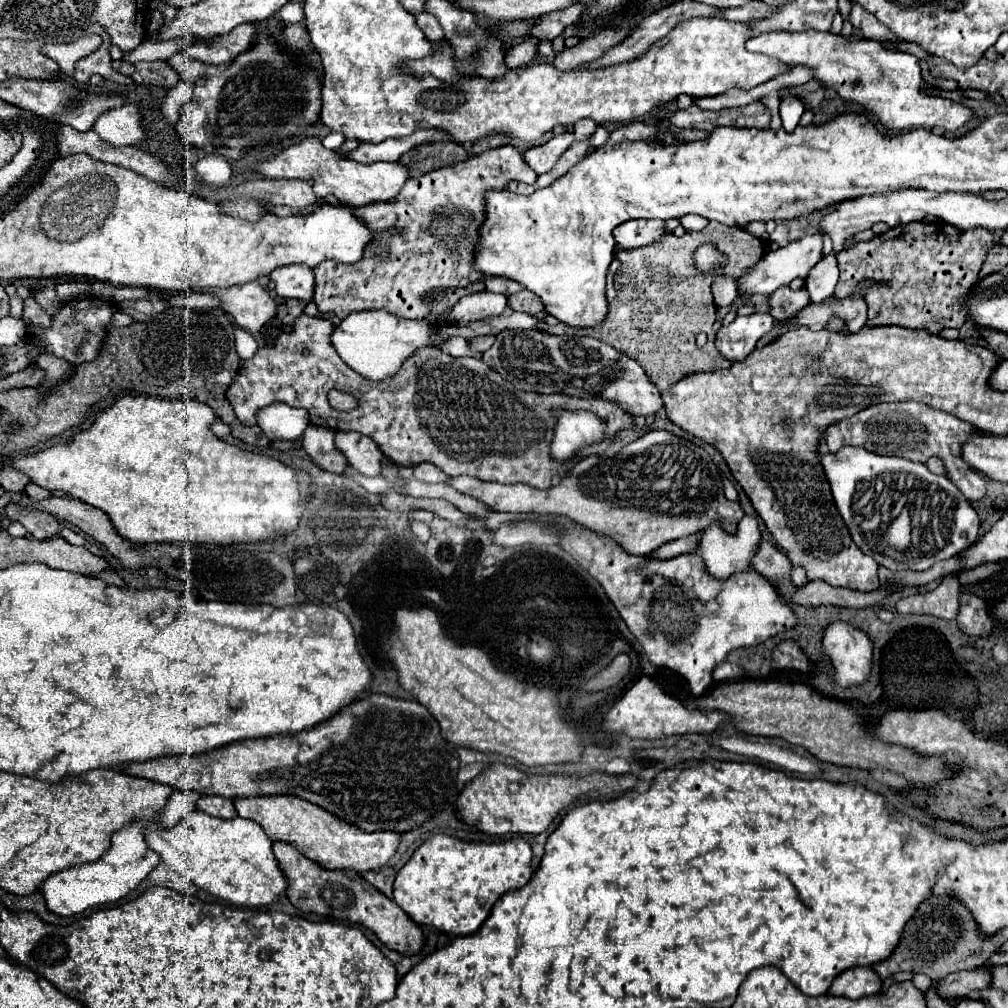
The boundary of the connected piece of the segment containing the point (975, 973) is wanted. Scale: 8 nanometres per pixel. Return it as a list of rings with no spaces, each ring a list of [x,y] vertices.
[[[986,966],[982,968],[974,968],[974,970],[962,970],[962,972],[954,972],[952,976],[946,976],[944,980],[940,980],[938,990],[942,996],[964,996],[972,990],[986,990],[992,984],[992,974]]]

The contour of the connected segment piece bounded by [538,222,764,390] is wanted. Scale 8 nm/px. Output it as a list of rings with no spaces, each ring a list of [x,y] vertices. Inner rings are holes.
[[[710,222],[706,228],[698,232],[686,232],[684,236],[666,234],[662,242],[646,244],[628,252],[618,252],[622,260],[620,270],[614,274],[616,298],[610,304],[610,314],[600,328],[568,328],[564,324],[546,324],[540,322],[538,330],[556,334],[556,336],[592,336],[600,342],[610,344],[618,352],[636,360],[650,382],[664,390],[694,372],[708,372],[730,368],[732,362],[724,360],[720,352],[716,352],[714,342],[706,342],[704,348],[696,346],[696,336],[704,332],[704,312],[708,312],[708,304],[714,304],[710,294],[710,284],[720,274],[742,276],[764,256],[762,244],[756,236],[748,234],[742,228],[728,228],[724,224]],[[702,244],[714,244],[718,252],[726,254],[728,264],[714,274],[700,272],[694,264],[694,252]],[[662,246],[662,250],[658,250]],[[710,276],[710,284],[708,282]]]

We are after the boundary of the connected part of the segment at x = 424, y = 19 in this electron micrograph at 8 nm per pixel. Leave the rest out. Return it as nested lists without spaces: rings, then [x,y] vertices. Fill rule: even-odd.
[[[422,12],[420,16],[416,16],[416,22],[418,22],[420,30],[426,34],[426,38],[428,38],[430,42],[436,44],[436,42],[444,40],[444,30],[440,28],[440,22],[436,20],[436,16],[430,16],[430,14]]]

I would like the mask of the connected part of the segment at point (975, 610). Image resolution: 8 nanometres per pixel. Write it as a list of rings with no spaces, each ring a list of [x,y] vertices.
[[[974,594],[960,596],[960,614],[956,622],[958,628],[968,636],[988,638],[994,630],[994,622],[986,612],[986,602]]]

